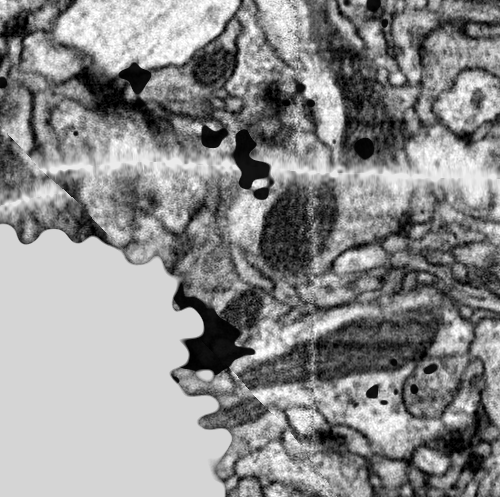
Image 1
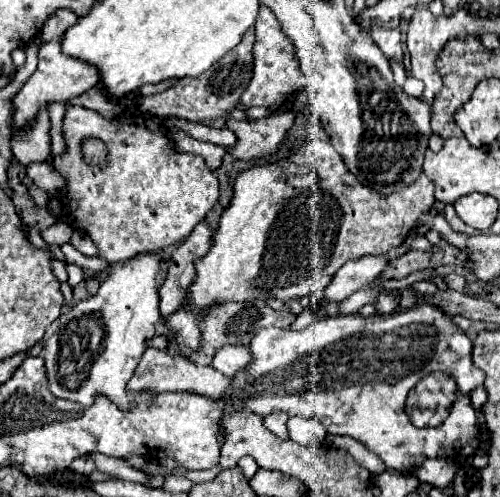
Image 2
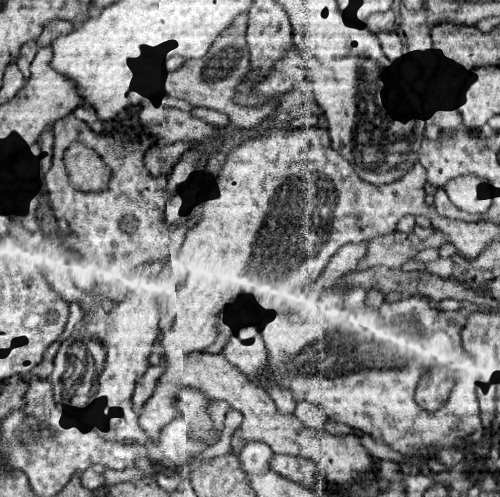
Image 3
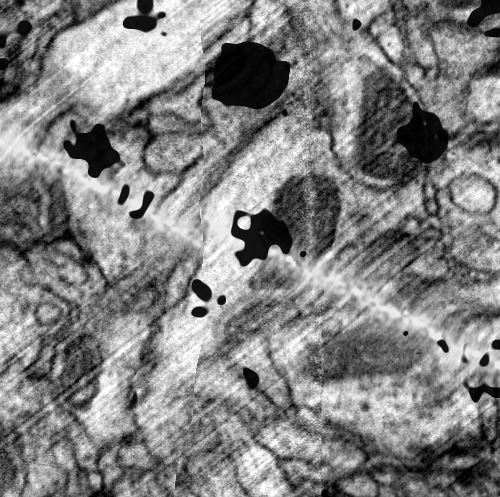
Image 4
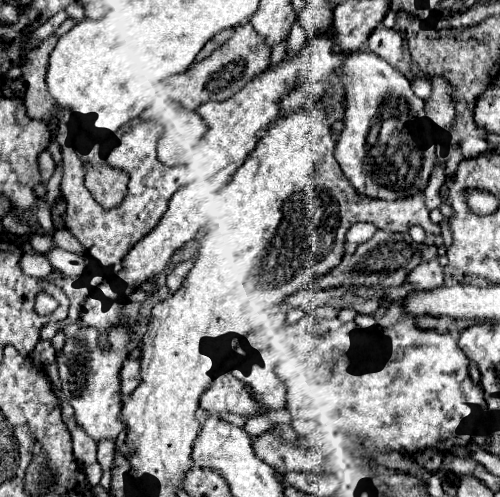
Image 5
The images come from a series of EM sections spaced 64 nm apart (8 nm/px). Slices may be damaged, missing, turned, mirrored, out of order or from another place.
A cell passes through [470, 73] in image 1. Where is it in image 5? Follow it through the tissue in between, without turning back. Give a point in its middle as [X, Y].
[499, 110]

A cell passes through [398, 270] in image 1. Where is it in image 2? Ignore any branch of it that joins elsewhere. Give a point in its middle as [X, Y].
[388, 303]

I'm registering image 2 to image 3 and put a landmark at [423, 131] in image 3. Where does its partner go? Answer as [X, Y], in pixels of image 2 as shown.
[430, 147]

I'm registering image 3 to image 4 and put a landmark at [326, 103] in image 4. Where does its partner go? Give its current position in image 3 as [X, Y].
[324, 101]

